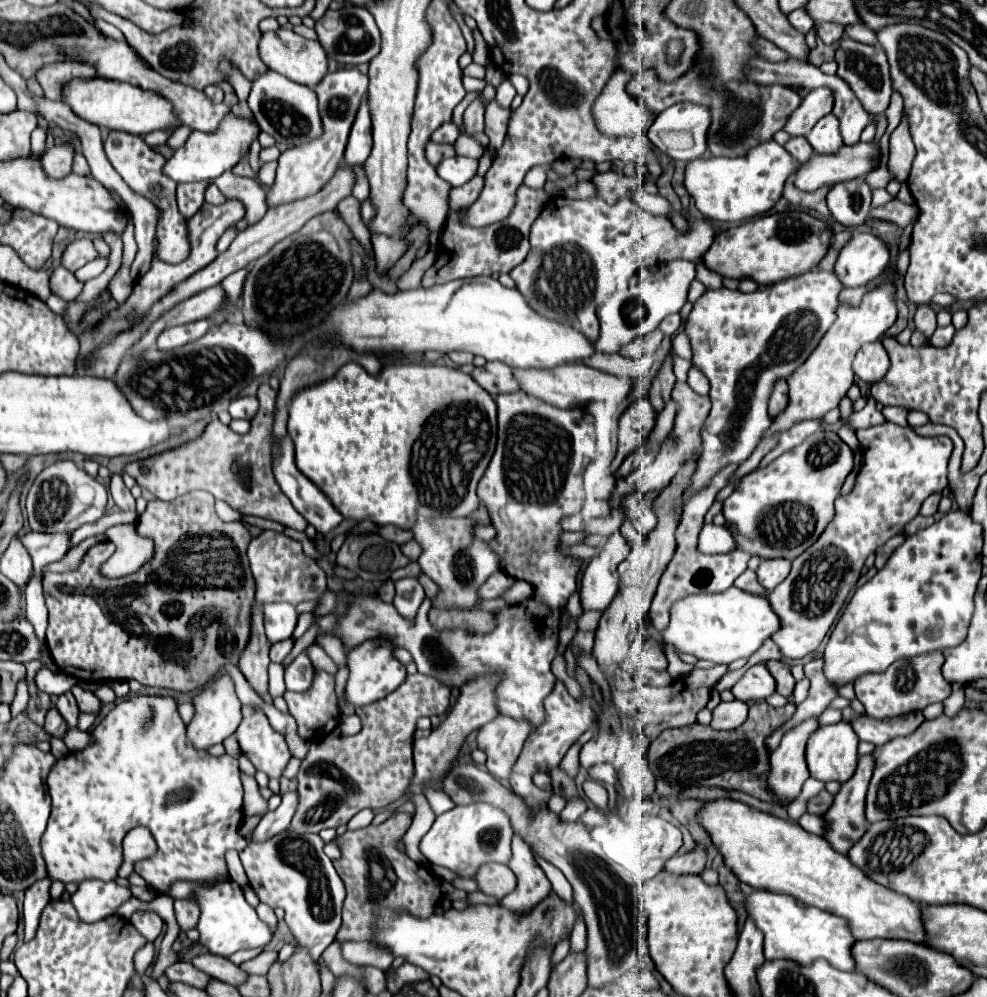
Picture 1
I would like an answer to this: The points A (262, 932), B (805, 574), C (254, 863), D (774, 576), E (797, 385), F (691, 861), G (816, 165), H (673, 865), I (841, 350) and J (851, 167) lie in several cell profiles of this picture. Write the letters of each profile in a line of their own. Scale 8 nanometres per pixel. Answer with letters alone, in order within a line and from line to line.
A
B
C
D
E I
F H
G J

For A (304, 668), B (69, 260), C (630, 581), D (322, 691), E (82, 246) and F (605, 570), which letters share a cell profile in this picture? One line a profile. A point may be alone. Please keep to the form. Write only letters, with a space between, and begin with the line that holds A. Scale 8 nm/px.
A
B E
C
D
F

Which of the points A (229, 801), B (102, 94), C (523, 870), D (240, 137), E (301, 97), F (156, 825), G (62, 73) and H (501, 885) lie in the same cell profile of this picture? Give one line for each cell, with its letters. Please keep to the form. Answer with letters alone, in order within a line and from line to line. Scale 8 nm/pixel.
A F
B
C
D
E
G
H

